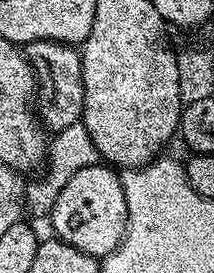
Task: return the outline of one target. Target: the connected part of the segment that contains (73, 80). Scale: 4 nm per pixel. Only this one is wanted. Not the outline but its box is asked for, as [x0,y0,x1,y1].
[25,39,85,132]

